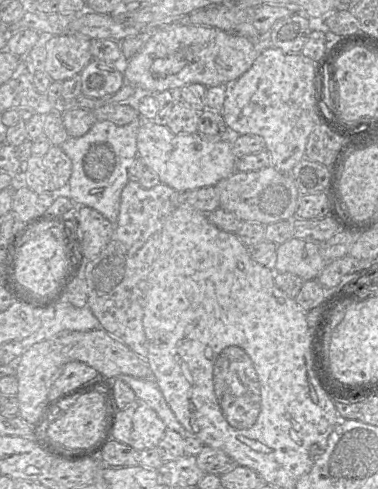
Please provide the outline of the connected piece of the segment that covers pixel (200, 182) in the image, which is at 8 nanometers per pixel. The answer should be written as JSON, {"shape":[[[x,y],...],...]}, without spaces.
{"shape":[[[142,120],[137,134],[138,156],[155,171],[160,182],[177,192],[215,186],[236,171],[237,157],[231,143],[231,133],[219,141],[203,138],[198,132],[174,134],[162,121]]]}

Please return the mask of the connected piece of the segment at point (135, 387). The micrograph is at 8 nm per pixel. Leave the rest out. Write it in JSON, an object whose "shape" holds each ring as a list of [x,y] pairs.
{"shape":[[[124,374],[119,375],[116,379],[125,382],[133,390],[136,398],[149,405],[161,418],[167,429],[177,432],[184,439],[192,435],[177,420],[154,380],[138,379]]]}

